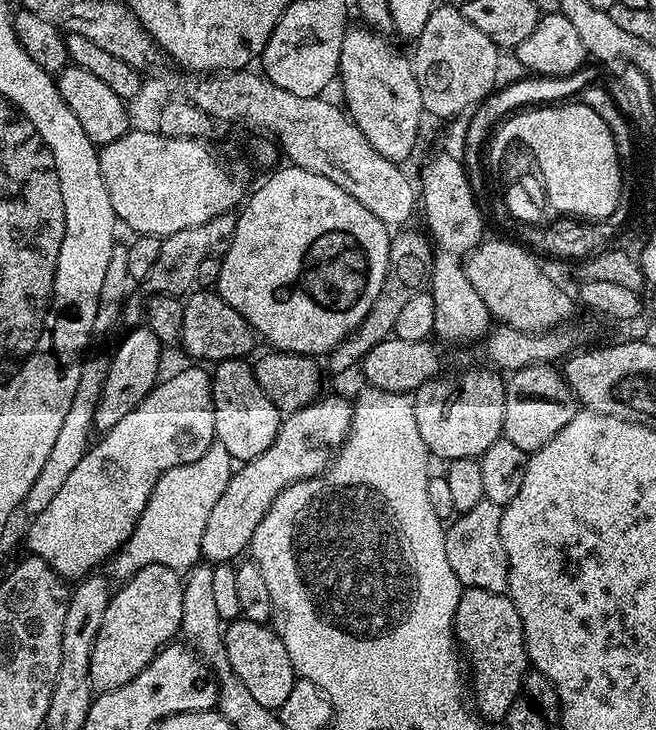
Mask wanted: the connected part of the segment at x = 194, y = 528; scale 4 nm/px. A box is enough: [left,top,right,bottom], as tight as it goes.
[110,443,234,584]

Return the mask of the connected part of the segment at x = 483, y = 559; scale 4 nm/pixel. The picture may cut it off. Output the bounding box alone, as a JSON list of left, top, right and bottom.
[444,499,508,593]

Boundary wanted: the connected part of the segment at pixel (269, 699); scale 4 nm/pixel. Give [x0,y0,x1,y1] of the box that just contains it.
[224,618,298,710]

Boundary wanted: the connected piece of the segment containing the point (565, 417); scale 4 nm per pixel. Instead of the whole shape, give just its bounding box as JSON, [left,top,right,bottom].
[503,363,577,452]

